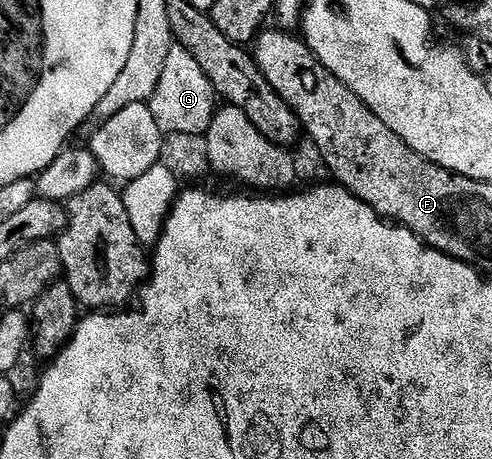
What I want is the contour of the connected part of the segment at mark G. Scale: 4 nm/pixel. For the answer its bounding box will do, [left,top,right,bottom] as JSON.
[148,43,218,136]

